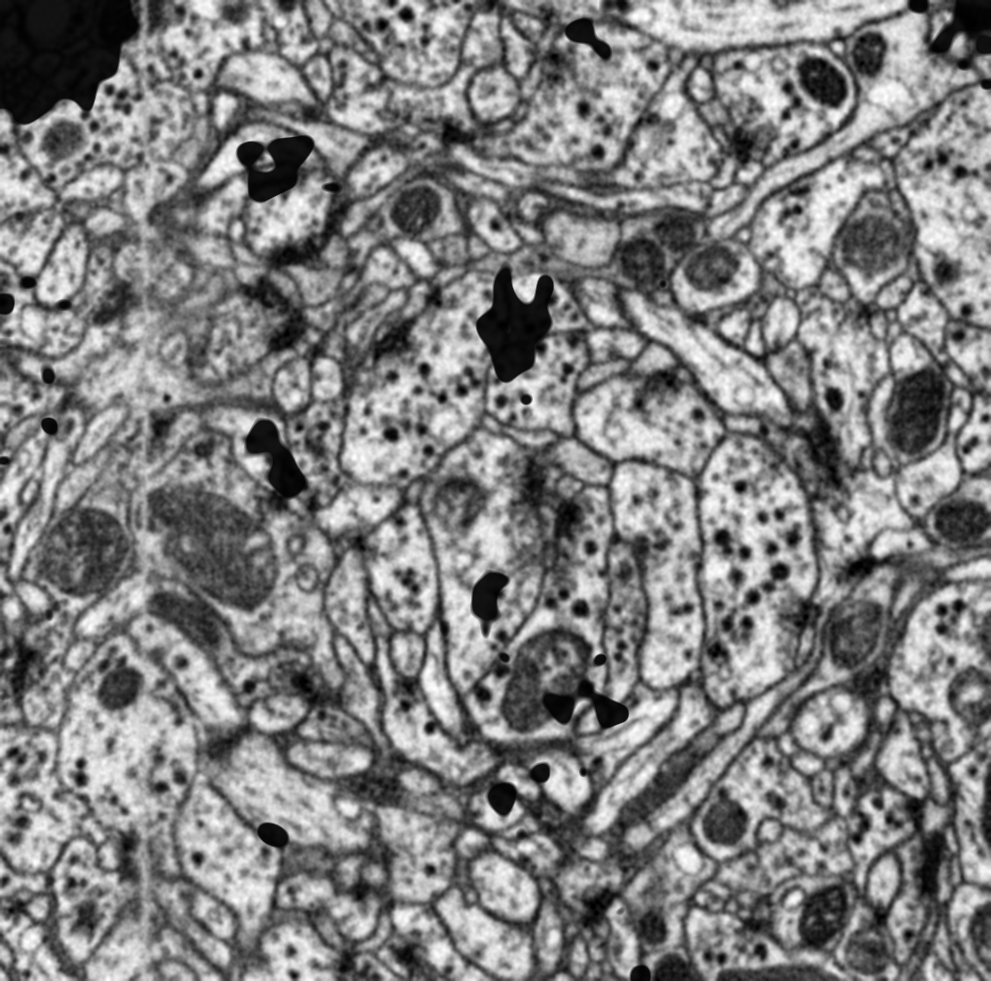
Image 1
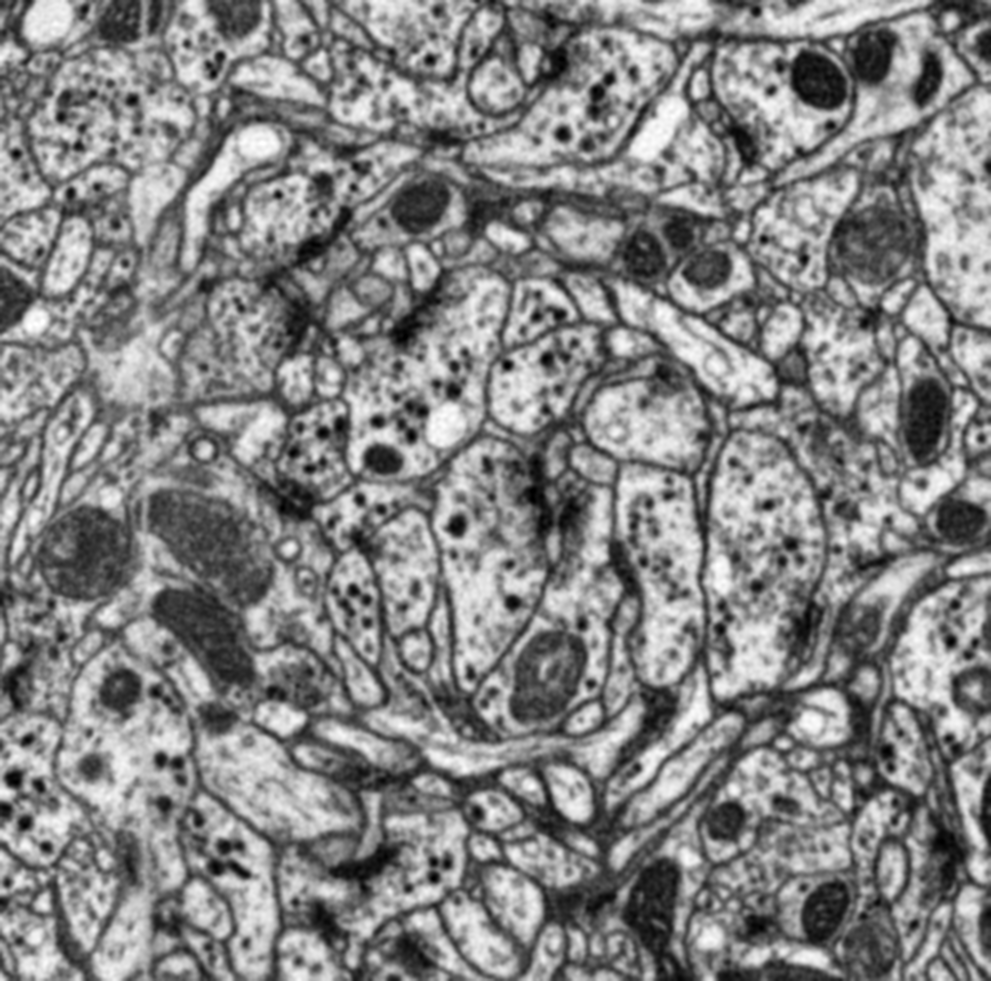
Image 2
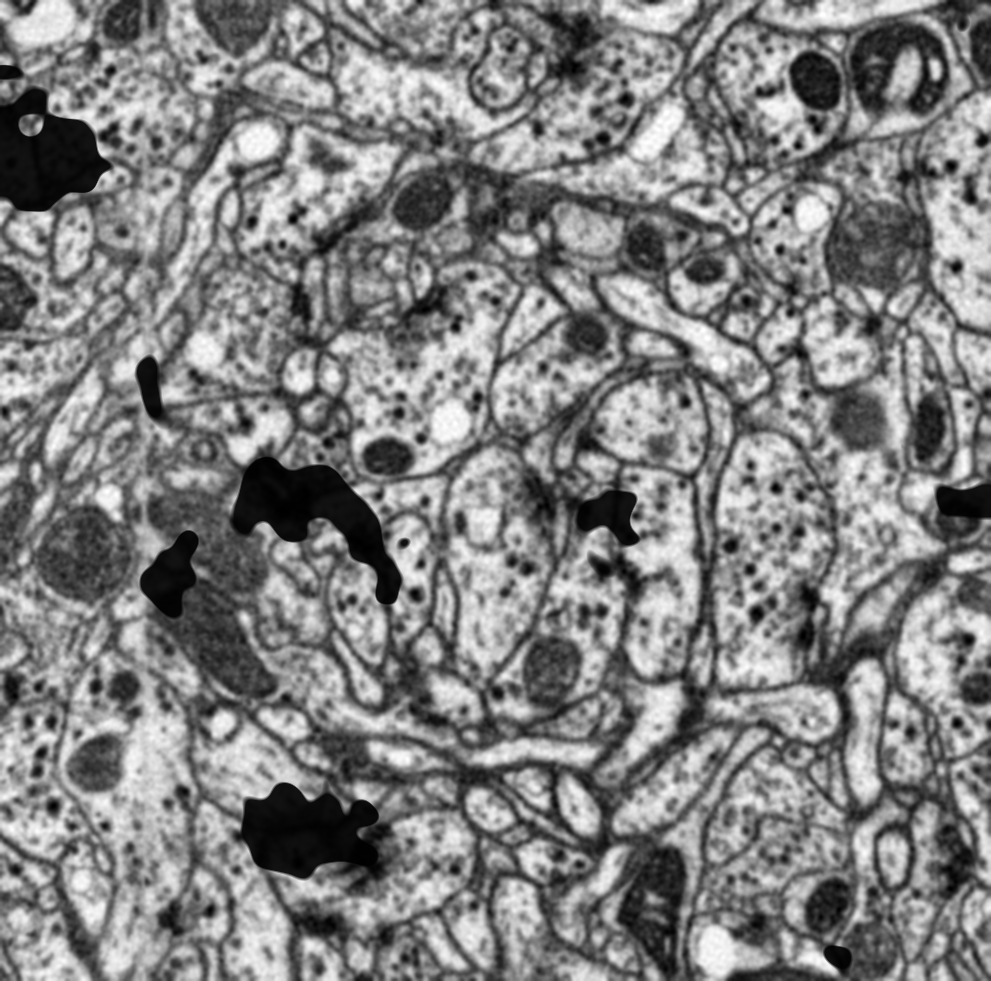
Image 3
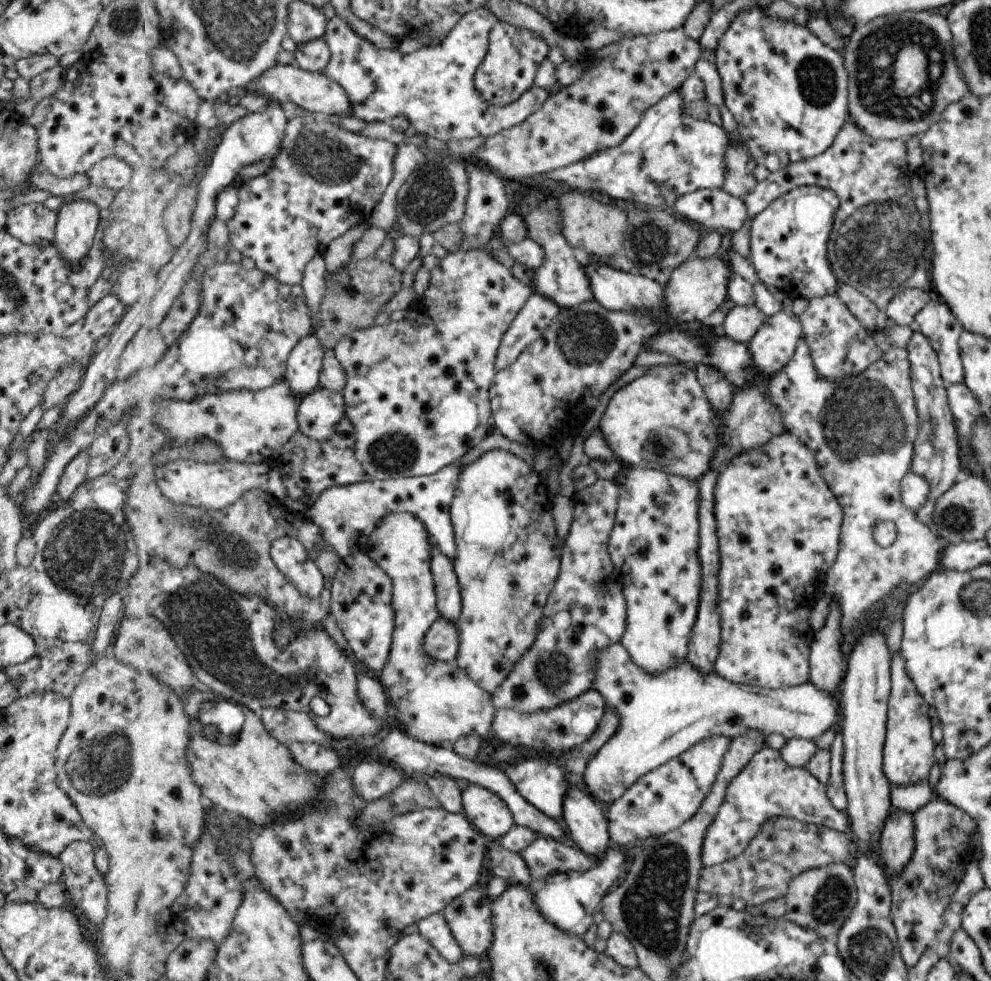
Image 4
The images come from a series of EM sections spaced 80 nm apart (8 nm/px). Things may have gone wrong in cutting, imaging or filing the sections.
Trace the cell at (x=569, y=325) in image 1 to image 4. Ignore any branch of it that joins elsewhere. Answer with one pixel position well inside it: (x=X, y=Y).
(x=536, y=318)

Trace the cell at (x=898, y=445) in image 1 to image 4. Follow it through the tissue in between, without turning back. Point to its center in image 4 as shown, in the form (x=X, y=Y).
(x=936, y=458)

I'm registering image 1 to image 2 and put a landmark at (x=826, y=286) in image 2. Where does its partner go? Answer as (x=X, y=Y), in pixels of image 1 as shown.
(x=826, y=286)

